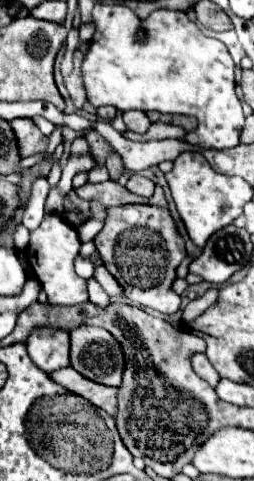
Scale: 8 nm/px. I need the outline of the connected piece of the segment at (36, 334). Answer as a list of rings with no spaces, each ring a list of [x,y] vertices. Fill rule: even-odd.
[[[53,327],[33,329],[25,345],[31,361],[45,373],[69,367],[69,333],[67,331],[53,329]]]

